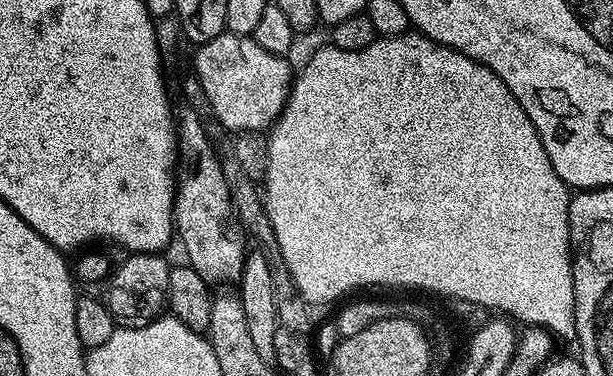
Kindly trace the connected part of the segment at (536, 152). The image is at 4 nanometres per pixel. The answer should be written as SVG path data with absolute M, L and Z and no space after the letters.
M408 32L401 36L393 36L392 38L376 37L375 42L369 44L369 48L361 48L357 52L345 52L336 46L324 44L304 64L303 71L300 74L298 71L294 75L291 84L291 94L287 97L285 108L279 114L279 118L269 131L267 139L267 168L265 171L265 181L261 186L261 205L267 211L269 224L273 224L273 232L277 236L277 244L280 246L281 256L284 257L284 262L288 265L289 272L292 273L293 283L300 290L300 296L308 304L335 302L342 294L347 294L350 290L357 289L358 286L416 286L419 290L432 290L435 294L444 294L444 299L447 300L460 298L461 300L476 301L486 306L488 311L502 312L504 315L514 319L516 323L523 322L522 325L524 327L540 326L542 330L549 331L551 335L559 340L562 340L562 338L569 338L569 340L575 338L575 277L571 267L573 251L571 248L571 225L569 224L569 204L572 197L572 191L561 180L561 176L557 176L557 172L553 172L553 164L545 152L545 144L541 144L541 136L537 132L533 120L529 120L525 108L521 108L517 96L513 96L513 92L509 92L509 88L505 83L485 64L465 56L460 50L454 50L448 46L437 44L418 32Z

